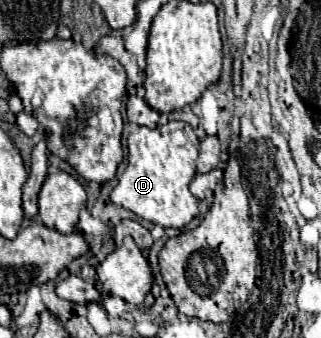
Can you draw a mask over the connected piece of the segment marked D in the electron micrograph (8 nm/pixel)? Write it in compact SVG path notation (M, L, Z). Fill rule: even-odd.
M169 122L153 130L145 126L133 128L127 138L127 168L111 192L111 202L165 228L187 226L199 214L199 200L189 192L189 184L197 174L195 160L199 154L191 134L195 132L185 122Z

